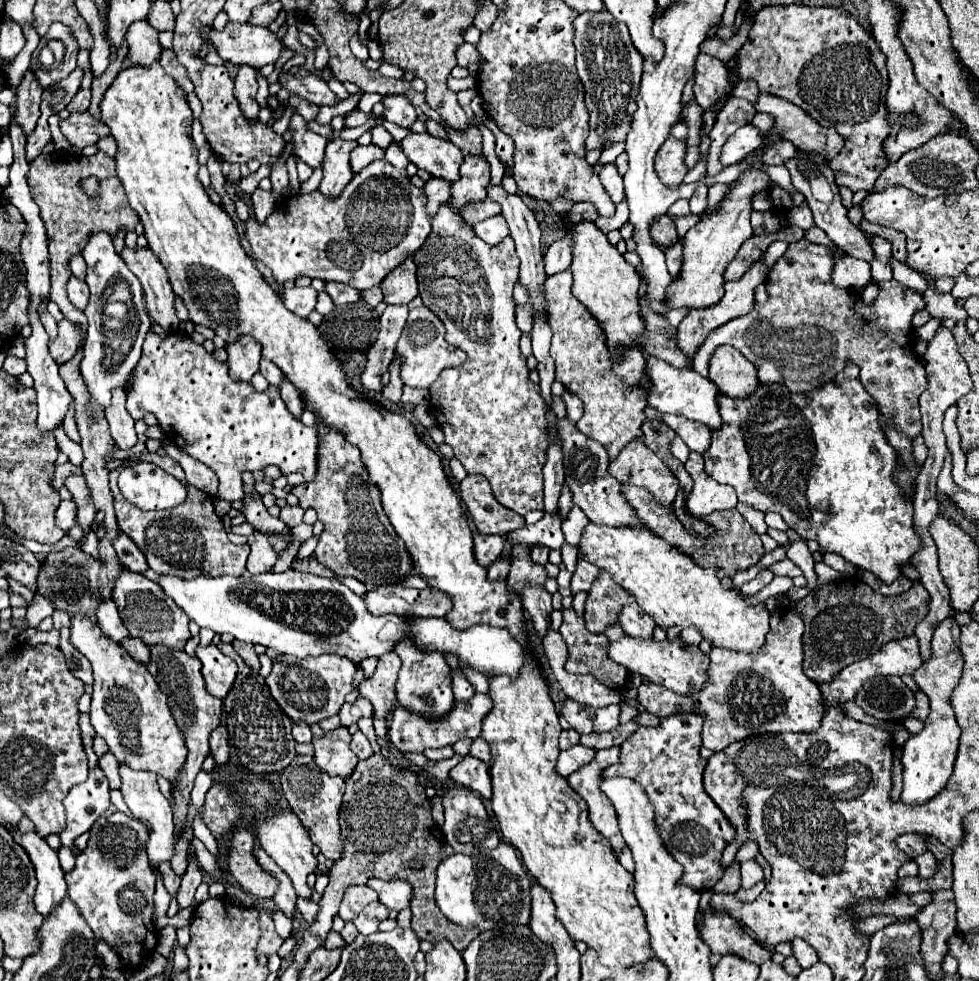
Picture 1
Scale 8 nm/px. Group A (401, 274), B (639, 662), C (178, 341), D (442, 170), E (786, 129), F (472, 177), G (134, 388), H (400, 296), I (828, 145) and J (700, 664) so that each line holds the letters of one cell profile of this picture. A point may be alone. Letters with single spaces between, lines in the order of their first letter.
A H
B J
C G
D
E I
F

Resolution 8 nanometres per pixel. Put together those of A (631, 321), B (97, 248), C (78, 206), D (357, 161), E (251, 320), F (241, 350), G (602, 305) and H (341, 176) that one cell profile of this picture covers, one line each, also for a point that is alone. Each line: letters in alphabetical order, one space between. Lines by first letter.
A G
B
C
D
E
F
H

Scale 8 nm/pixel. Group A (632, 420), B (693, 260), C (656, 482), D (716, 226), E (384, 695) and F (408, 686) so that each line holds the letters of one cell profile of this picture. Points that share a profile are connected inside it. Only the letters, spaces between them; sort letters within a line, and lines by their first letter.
A
B D
C
E
F

